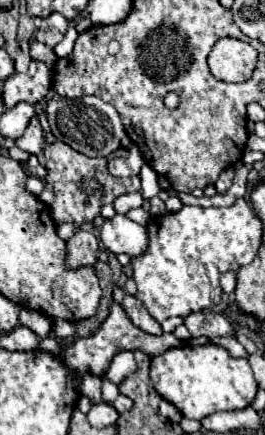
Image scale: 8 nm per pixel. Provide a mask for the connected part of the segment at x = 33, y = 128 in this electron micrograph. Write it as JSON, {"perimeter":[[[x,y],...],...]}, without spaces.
{"perimeter":[[[33,116],[23,136],[17,138],[17,146],[29,154],[41,154],[45,142],[43,142],[43,131],[37,116]]]}

